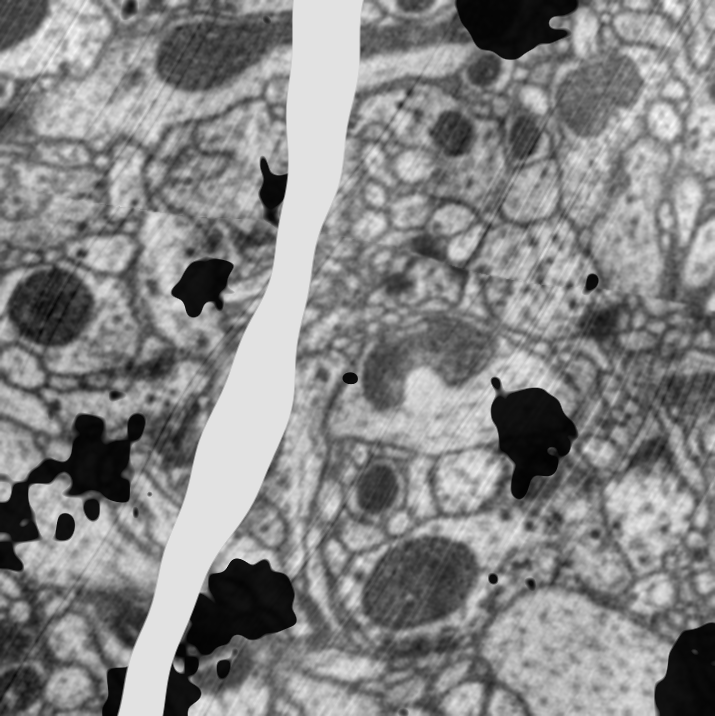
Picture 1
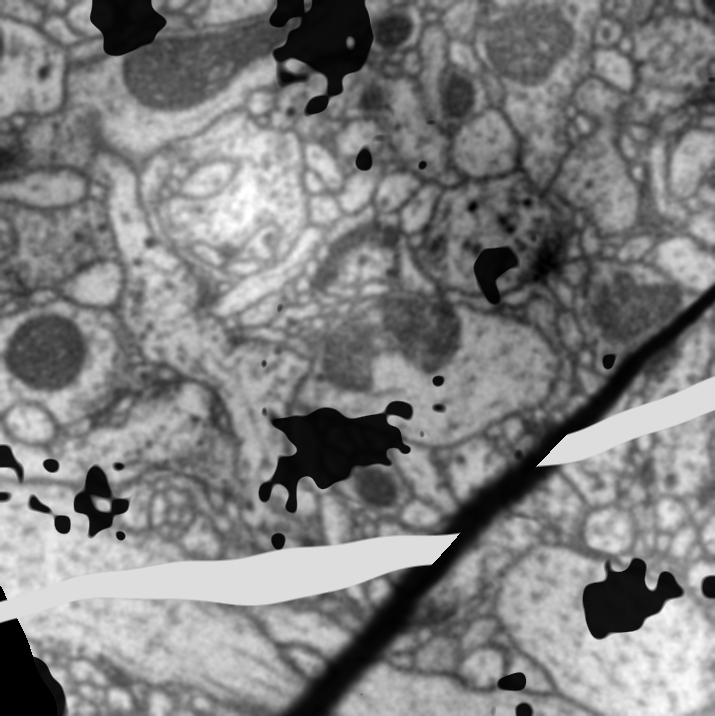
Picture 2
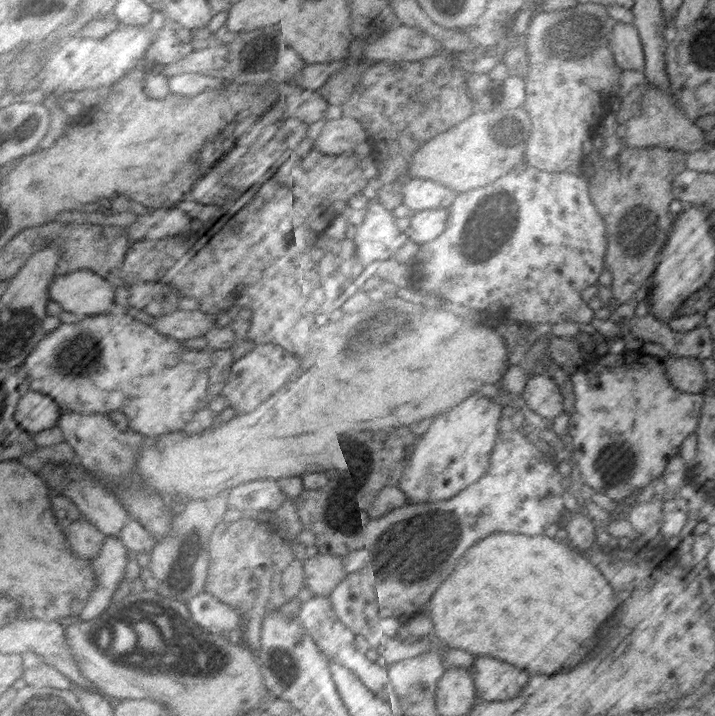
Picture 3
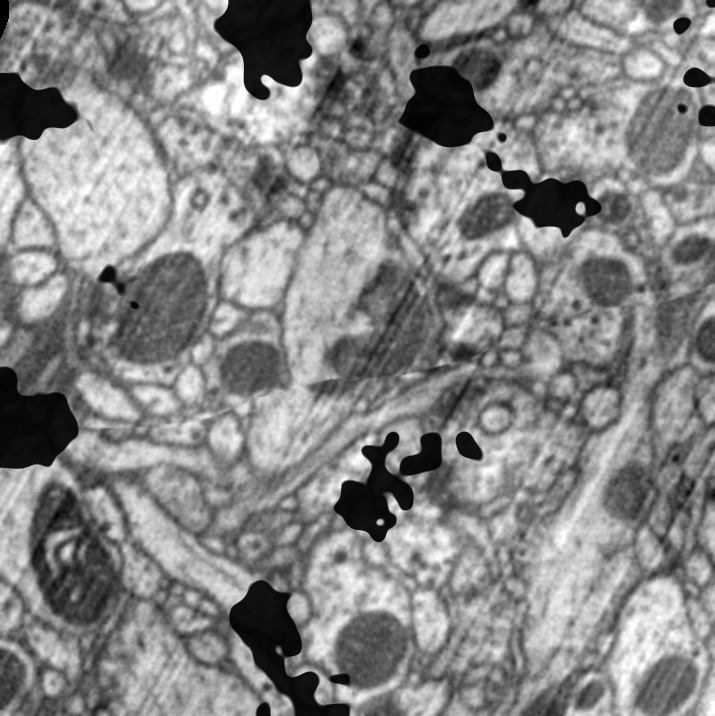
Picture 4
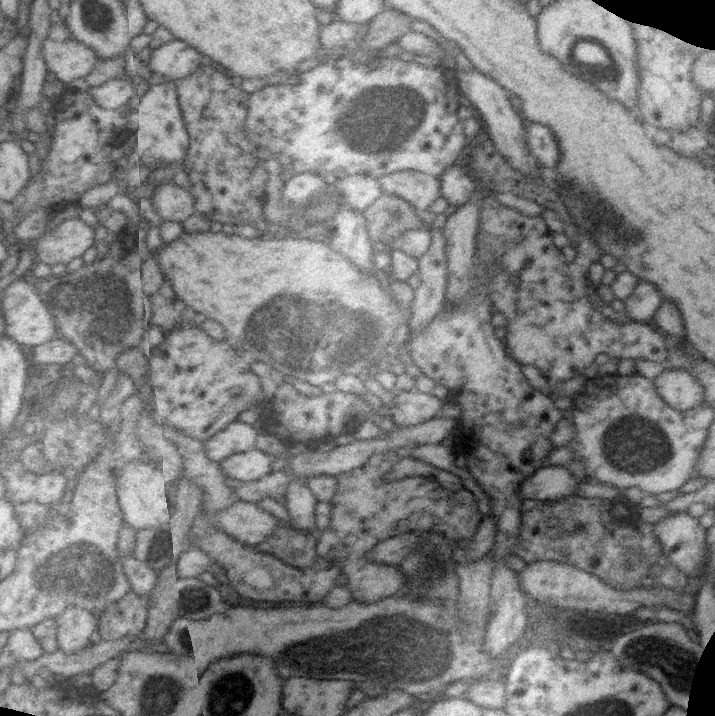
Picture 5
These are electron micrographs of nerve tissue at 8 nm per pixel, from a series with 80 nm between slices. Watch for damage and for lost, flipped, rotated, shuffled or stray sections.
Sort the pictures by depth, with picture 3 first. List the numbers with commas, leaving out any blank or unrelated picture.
3, 4, 1, 2, 5

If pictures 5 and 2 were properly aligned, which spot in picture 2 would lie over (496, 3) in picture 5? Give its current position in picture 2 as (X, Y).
(349, 710)

